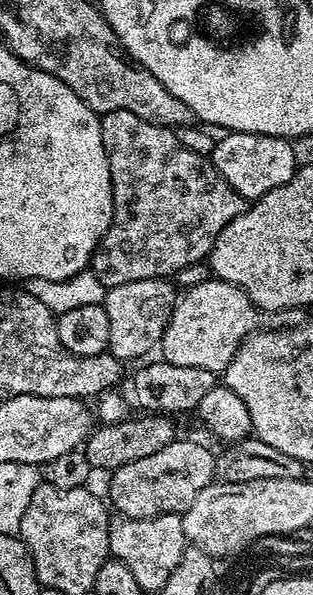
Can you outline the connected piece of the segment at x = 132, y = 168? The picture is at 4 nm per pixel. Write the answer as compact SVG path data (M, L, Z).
M129 110L104 112L99 125L105 154L109 158L113 218L109 230L105 230L91 254L91 273L109 289L125 282L171 278L193 263L206 261L221 230L248 208L248 200L221 178L208 157L193 154L193 150L181 146L172 129L145 122L137 118L137 114L129 114Z

